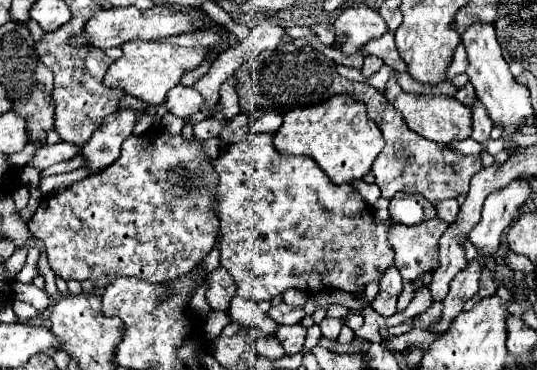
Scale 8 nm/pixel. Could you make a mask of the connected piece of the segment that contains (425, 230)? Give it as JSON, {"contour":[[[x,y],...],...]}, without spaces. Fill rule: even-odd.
{"contour":[[[436,219],[422,221],[406,227],[392,223],[388,231],[390,247],[394,249],[394,265],[402,273],[402,279],[418,279],[422,273],[438,267],[438,239],[446,231],[448,223]]]}

